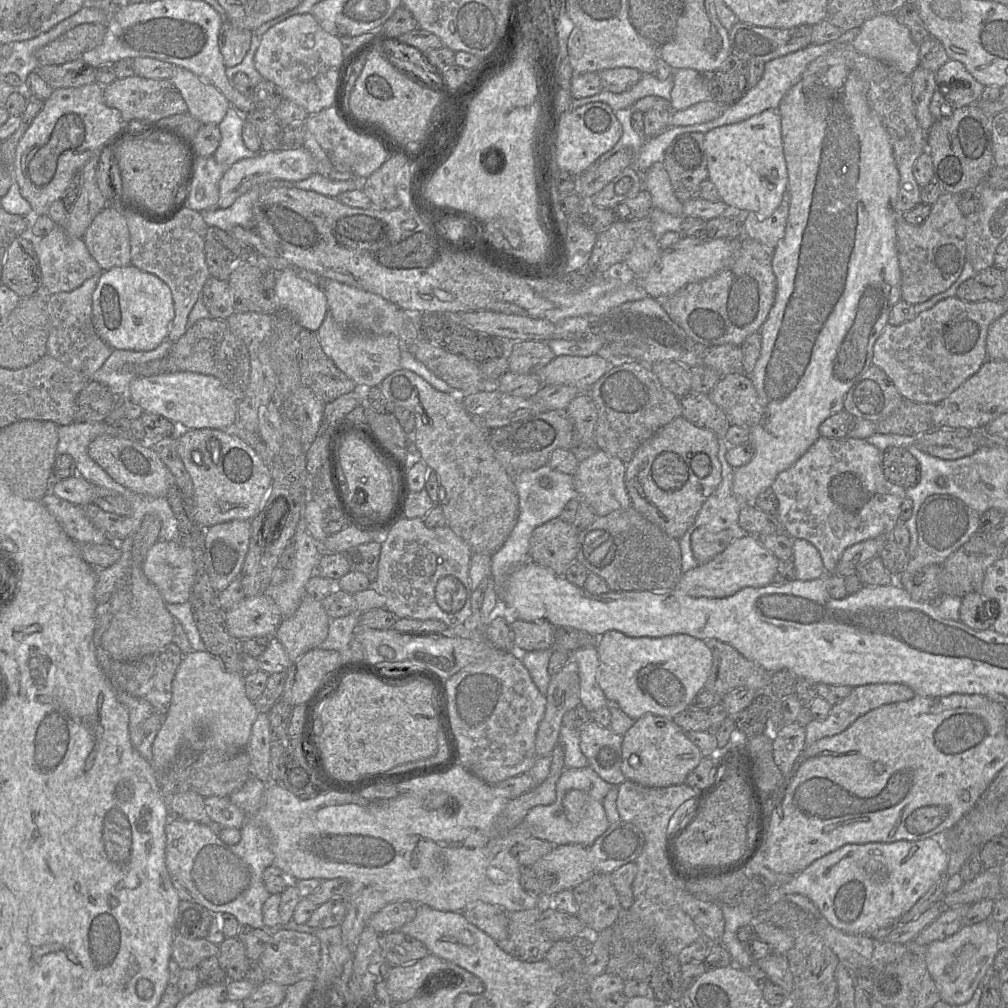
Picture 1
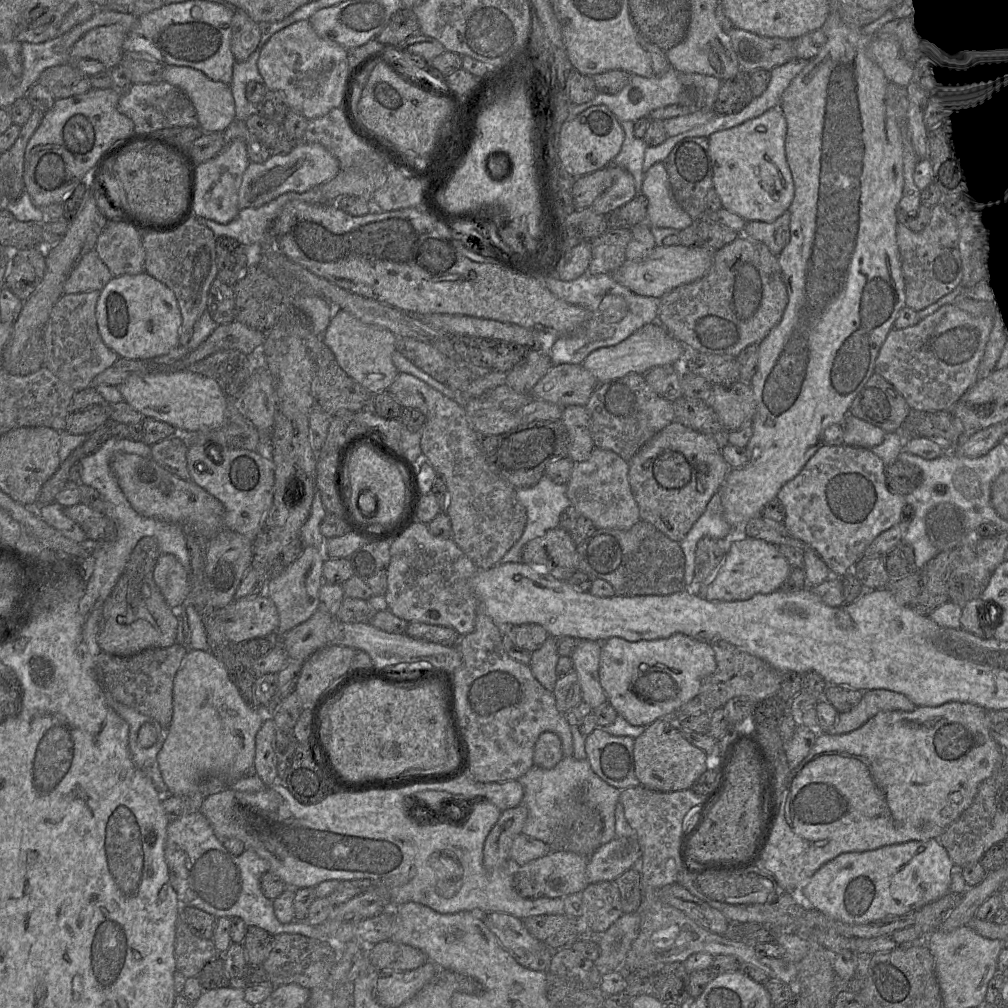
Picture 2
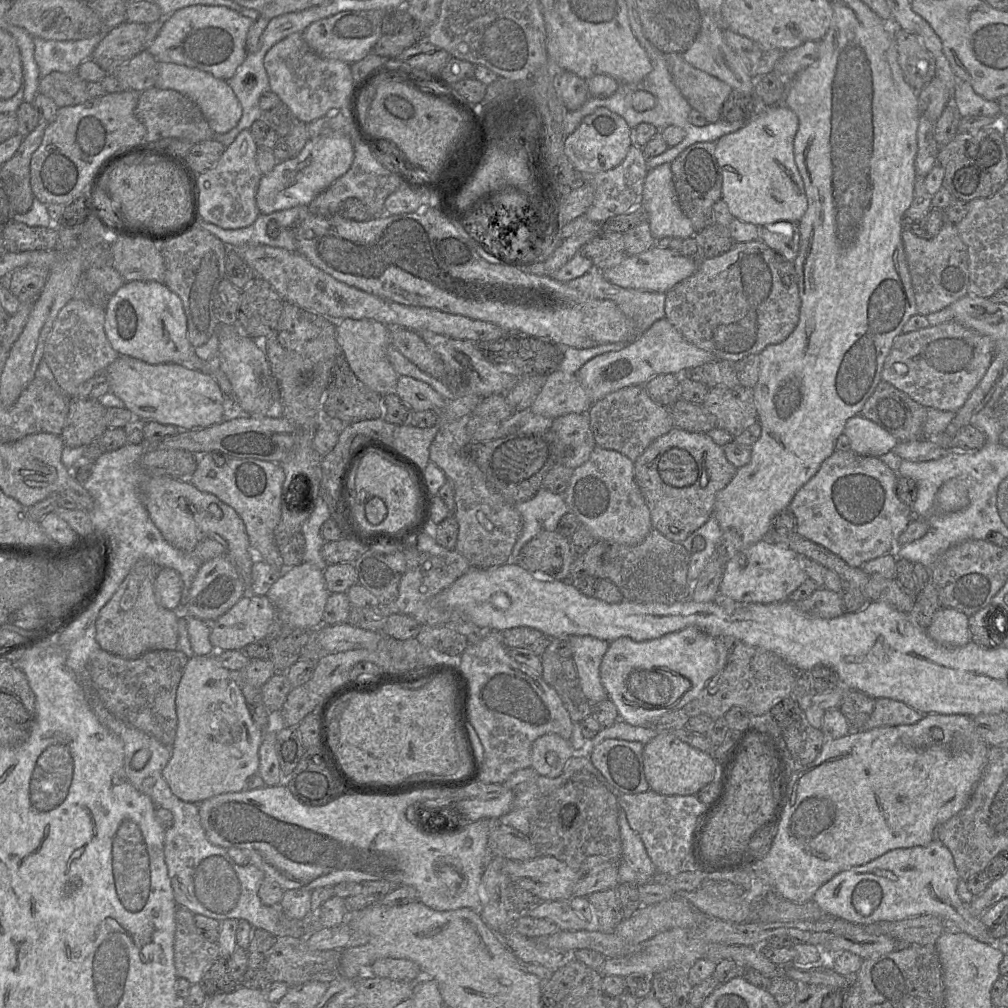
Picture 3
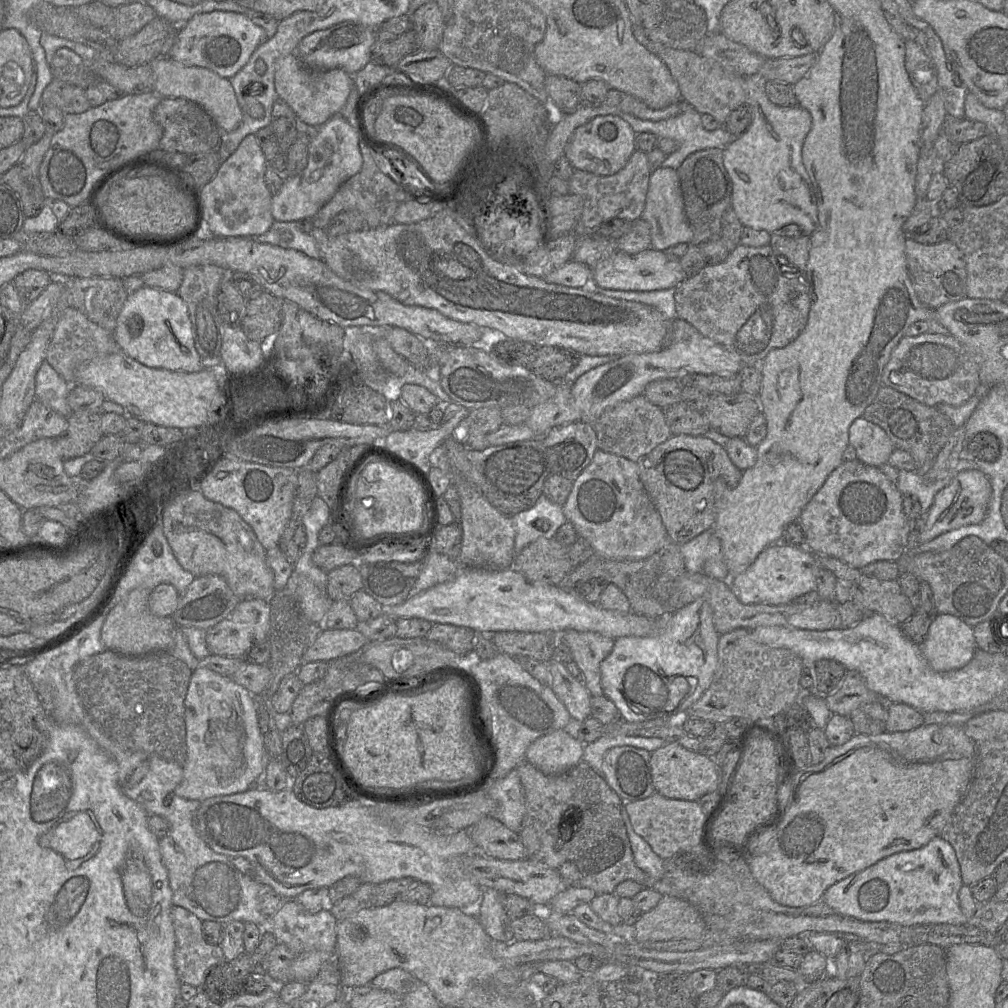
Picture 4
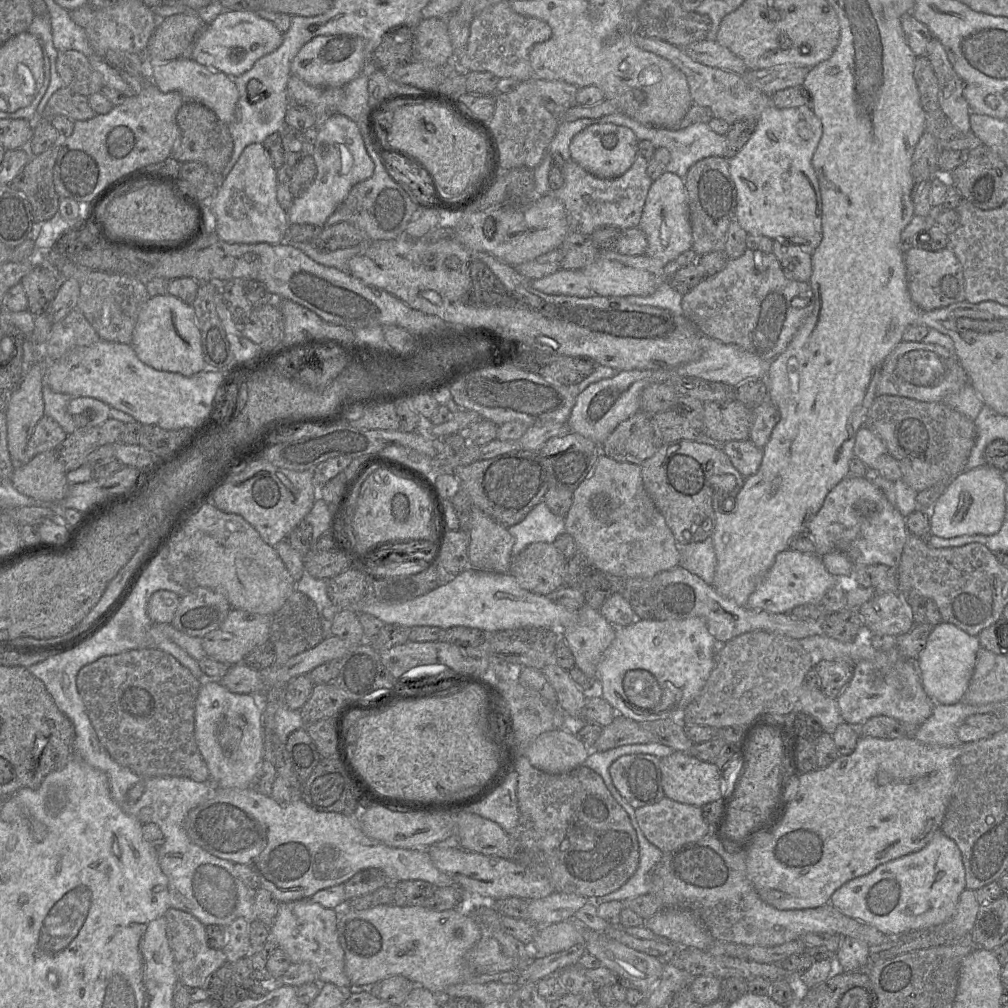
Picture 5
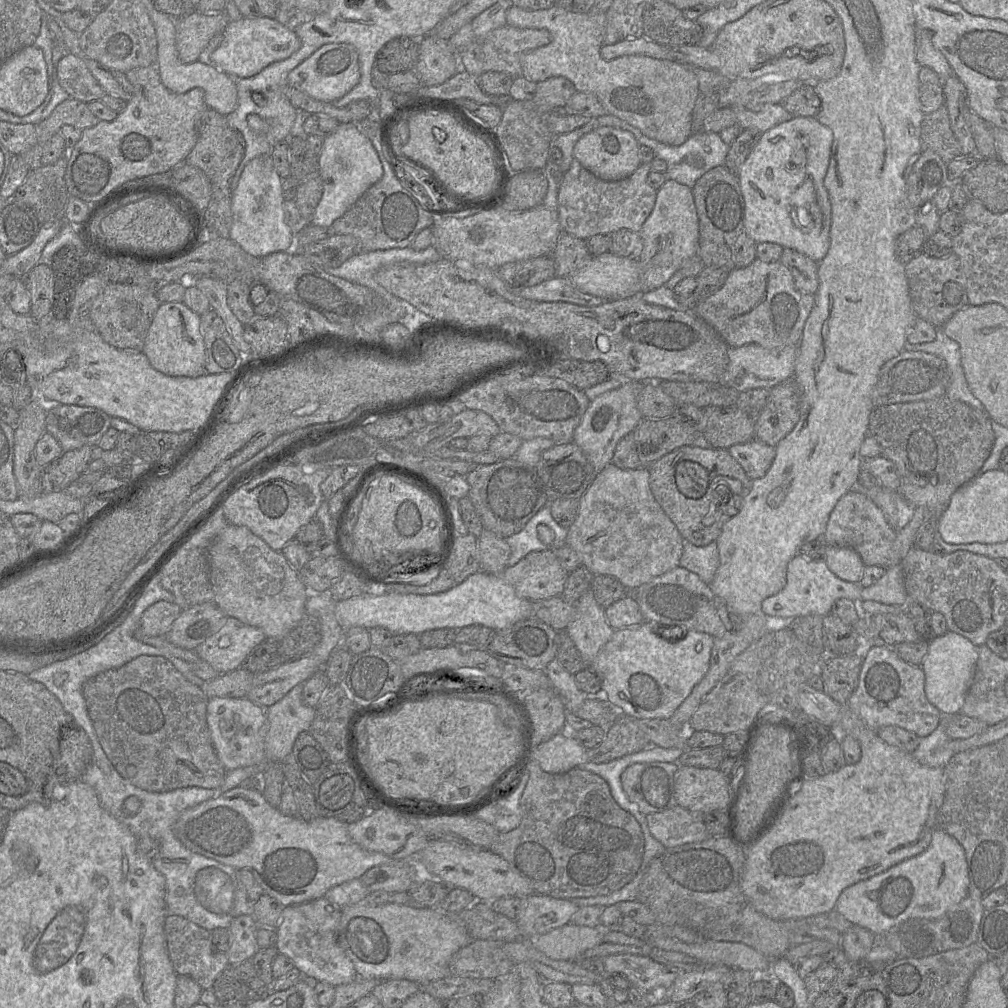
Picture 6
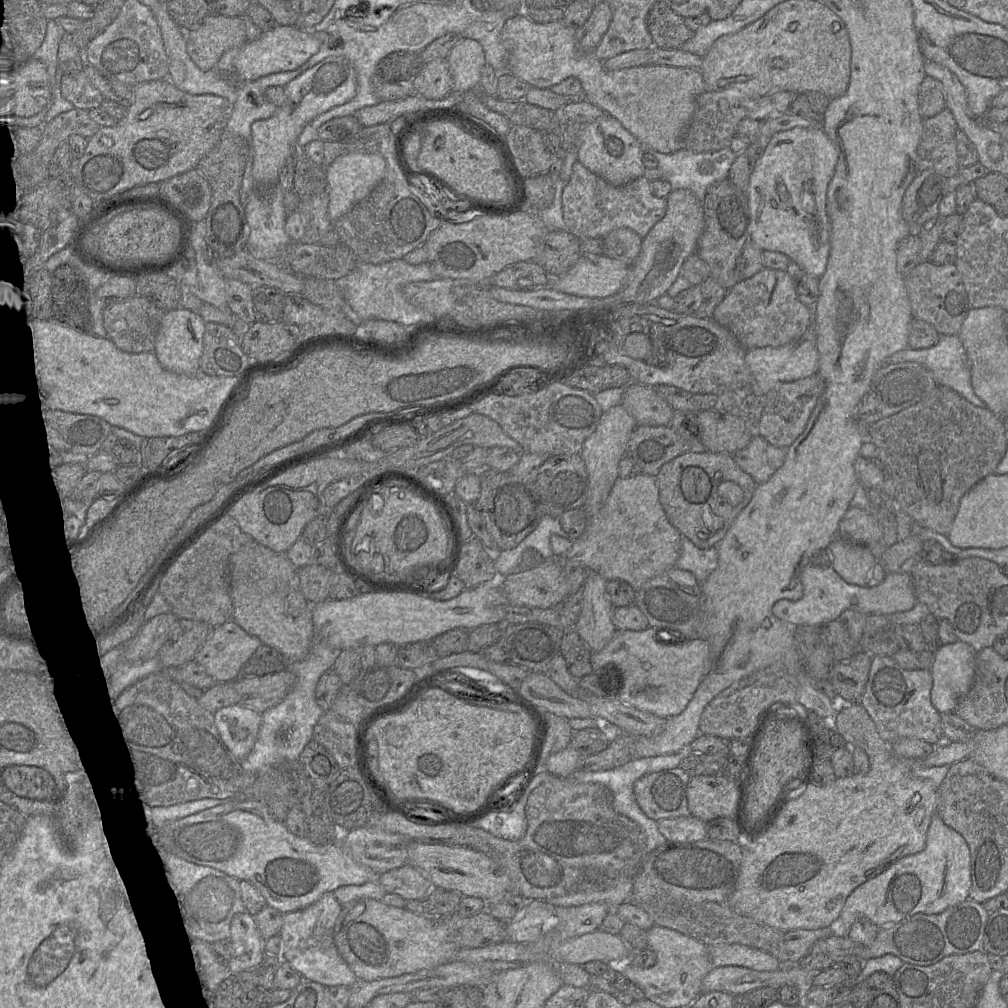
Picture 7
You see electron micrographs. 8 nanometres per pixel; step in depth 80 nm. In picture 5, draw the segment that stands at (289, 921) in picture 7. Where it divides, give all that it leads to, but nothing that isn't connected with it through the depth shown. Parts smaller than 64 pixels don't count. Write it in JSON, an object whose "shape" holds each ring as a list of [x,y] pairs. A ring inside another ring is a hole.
{"shape":[[[309,900],[280,904],[274,923],[270,926],[271,938],[291,959],[293,964],[310,964],[321,984],[333,984],[347,994],[353,989],[344,971],[344,952],[337,936],[338,911],[327,909]]]}

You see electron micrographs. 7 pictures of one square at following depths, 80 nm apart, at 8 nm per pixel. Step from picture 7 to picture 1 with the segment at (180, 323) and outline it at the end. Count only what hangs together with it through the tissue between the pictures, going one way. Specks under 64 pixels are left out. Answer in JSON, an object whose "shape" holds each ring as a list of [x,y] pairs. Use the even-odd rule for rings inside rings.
{"shape":[[[133,266],[113,267],[98,276],[92,294],[92,322],[98,336],[111,348],[132,351],[151,351],[168,337],[169,325],[175,316],[169,286],[154,274]]]}

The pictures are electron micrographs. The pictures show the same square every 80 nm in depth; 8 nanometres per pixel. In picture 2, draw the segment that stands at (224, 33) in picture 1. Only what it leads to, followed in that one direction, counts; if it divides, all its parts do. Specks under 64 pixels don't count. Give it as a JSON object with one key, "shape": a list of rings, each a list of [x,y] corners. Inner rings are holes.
{"shape":[[[244,10],[234,11],[231,21],[231,50],[236,62],[245,61],[257,48],[260,26]]]}

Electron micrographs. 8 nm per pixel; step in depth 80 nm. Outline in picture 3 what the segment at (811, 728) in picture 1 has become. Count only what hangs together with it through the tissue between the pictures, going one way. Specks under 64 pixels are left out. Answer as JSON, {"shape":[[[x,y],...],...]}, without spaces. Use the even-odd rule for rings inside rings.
{"shape":[[[875,699],[874,710],[870,718],[861,729],[851,728],[851,731],[863,731],[866,729],[911,725],[920,721],[924,714],[911,706],[894,699]]]}

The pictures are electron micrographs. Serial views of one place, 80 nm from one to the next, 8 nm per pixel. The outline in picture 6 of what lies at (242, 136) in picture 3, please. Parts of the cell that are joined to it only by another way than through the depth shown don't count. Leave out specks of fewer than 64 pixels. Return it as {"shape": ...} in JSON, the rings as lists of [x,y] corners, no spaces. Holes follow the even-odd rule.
{"shape":[[[261,155],[245,165],[237,187],[232,192],[229,239],[257,258],[274,252],[292,252],[295,246],[296,234],[285,221],[281,180],[270,155]]]}

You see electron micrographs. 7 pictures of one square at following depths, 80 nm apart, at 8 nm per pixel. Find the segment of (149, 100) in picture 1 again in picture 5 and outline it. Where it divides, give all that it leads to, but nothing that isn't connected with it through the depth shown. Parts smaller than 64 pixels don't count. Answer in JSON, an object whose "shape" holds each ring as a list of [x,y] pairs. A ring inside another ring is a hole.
{"shape":[[[186,101],[178,110],[176,116],[180,137],[175,143],[171,157],[184,162],[200,162],[206,165],[216,177],[216,190],[224,181],[223,171],[230,160],[234,142],[228,125],[223,123],[209,108]]]}

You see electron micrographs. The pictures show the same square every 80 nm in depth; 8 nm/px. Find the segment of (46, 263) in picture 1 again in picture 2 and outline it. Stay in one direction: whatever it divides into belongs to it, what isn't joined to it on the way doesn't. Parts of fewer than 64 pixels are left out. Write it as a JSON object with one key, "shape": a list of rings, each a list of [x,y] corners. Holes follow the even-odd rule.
{"shape":[[[93,250],[83,255],[72,269],[63,290],[65,294],[100,292],[113,277],[109,268]]]}

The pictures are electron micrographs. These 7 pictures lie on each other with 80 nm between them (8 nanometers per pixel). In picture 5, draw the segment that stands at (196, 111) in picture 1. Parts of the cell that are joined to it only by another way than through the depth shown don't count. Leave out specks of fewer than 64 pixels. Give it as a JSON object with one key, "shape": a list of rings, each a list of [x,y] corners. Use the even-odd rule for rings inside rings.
{"shape":[[[190,57],[167,61],[151,59],[151,81],[164,93],[178,92],[186,101],[193,101],[209,108],[227,125],[235,120],[238,89],[233,78]]]}

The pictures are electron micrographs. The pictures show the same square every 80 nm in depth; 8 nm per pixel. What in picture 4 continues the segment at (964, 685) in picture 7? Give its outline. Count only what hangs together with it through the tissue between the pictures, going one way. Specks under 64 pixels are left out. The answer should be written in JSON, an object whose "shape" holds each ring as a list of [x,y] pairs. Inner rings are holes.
{"shape":[[[950,614],[937,615],[921,646],[923,657],[938,672],[964,667],[976,651],[973,628]]]}

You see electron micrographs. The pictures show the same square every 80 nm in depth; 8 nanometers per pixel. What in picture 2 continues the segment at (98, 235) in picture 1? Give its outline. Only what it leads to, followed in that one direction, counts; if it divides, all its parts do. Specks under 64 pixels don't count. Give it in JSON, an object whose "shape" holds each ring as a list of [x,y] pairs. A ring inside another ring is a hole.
{"shape":[[[108,221],[94,250],[113,276],[145,272],[145,250],[141,235],[130,224]]]}

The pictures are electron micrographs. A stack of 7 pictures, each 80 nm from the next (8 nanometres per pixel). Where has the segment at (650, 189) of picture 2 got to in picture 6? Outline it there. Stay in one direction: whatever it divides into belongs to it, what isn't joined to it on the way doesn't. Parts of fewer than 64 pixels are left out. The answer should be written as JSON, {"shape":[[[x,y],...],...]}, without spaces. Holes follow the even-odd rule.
{"shape":[[[667,179],[657,190],[654,208],[639,232],[643,249],[638,258],[641,292],[645,293],[667,283],[684,261],[696,256],[699,244],[699,219],[692,189]]]}

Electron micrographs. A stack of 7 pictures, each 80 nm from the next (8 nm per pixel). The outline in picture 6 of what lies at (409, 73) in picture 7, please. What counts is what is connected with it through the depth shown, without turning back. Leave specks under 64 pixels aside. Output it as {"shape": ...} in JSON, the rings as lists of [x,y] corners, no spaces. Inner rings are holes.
{"shape":[[[401,36],[391,40],[375,57],[375,66],[387,75],[415,71],[419,59],[419,40]]]}

